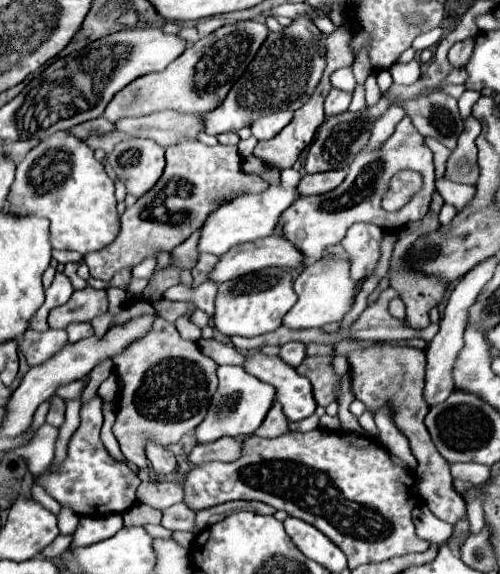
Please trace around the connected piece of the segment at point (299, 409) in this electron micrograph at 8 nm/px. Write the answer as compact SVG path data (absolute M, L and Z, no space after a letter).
M251 353L241 367L255 375L259 381L271 383L277 389L277 401L283 405L289 421L301 421L315 413L317 403L313 397L311 381L299 375L293 367L285 365L279 357Z

